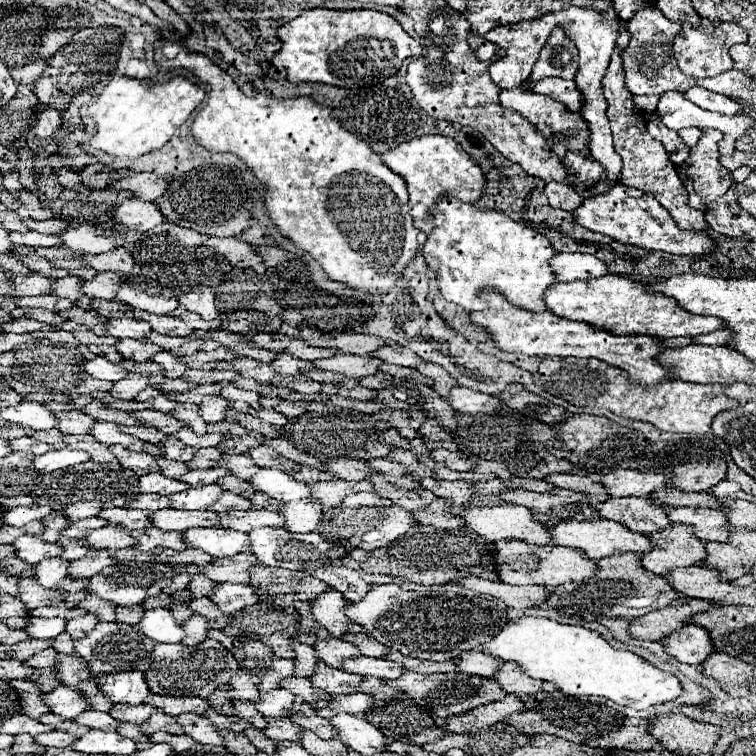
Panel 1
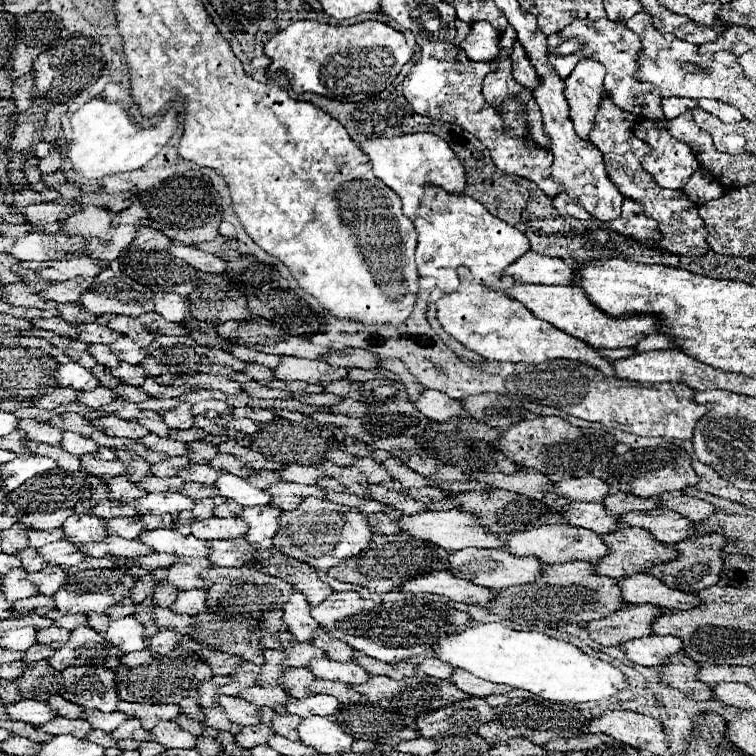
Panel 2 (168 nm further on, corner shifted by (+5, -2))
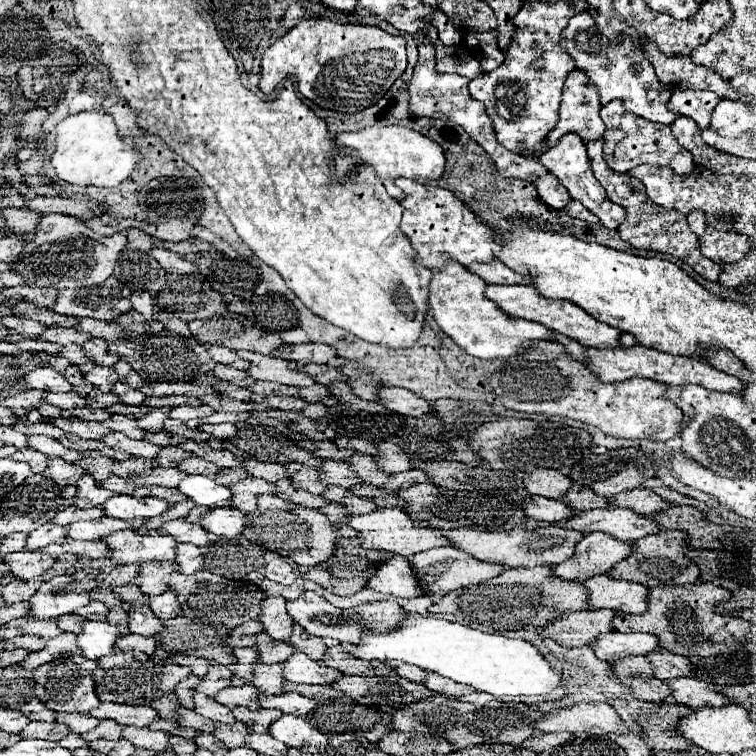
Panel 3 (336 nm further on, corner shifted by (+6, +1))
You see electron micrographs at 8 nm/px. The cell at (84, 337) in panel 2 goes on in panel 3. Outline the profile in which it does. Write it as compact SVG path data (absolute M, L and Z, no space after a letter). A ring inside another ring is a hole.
M50 327L40 339L44 341L54 341L54 343L60 343L60 345L68 345L68 343L86 343L90 341L92 337L88 333L82 333L78 329L64 329L64 327Z

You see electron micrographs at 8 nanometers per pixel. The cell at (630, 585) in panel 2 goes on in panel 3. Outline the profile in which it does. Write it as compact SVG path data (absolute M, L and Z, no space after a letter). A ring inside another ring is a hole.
M598 575L586 581L590 591L590 609L614 609L620 613L644 613L648 609L650 589L634 581Z

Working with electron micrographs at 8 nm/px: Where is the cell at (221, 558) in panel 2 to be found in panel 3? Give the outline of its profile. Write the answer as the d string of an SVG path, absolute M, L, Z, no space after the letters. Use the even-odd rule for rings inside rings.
M180 543L176 549L176 563L180 563L180 573L196 573L204 565L204 555L196 545Z

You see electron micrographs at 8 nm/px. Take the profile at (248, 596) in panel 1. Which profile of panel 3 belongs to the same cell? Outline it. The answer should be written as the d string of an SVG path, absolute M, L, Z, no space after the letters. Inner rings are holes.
M164 591L160 595L150 597L150 609L160 619L172 619L172 617L178 617L182 613L182 609L178 609L178 599L176 599L174 591Z

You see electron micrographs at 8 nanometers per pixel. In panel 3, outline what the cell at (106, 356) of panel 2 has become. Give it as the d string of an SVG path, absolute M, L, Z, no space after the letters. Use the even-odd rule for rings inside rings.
M76 343L66 345L66 347L60 351L60 355L62 355L62 357L68 357L68 361L74 363L74 365L78 365L84 373L86 373L86 371L92 371L92 369L96 367L96 363L86 355L86 351L84 351L80 345L76 345Z

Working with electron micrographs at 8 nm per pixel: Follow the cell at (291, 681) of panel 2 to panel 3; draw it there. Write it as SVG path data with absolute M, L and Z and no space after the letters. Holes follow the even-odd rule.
M258 663L254 667L254 687L258 687L264 695L278 695L284 693L282 683L286 681L282 675L282 665L266 665Z

